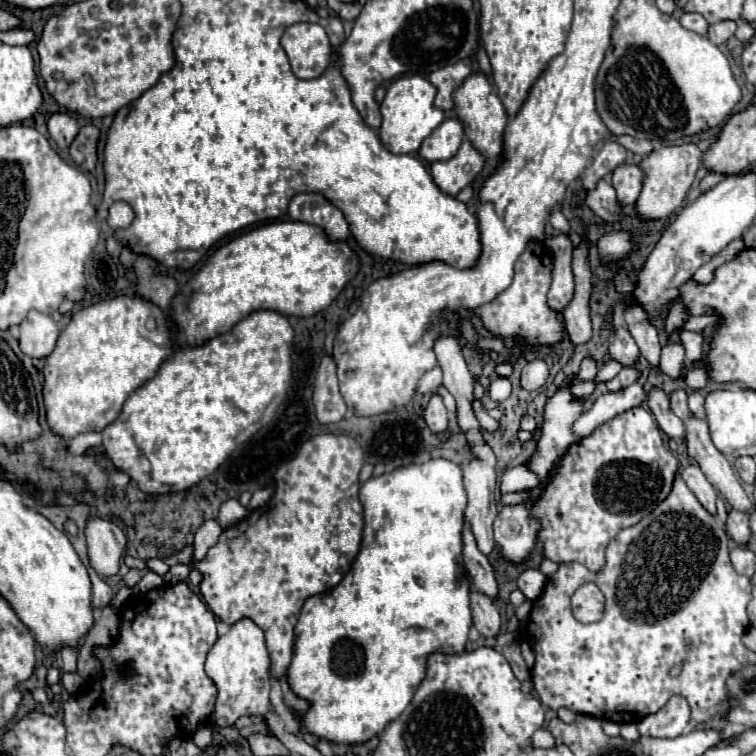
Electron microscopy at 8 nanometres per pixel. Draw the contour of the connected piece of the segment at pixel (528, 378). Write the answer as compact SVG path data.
M535 359L527 363L521 371L521 387L527 391L539 389L547 381L547 363L543 359Z

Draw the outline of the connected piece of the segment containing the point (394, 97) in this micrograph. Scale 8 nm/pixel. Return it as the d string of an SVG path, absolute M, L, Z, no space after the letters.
M403 75L389 85L387 95L381 103L383 123L379 127L379 139L387 151L415 153L421 141L429 137L431 131L445 119L443 111L433 107L433 97L435 97L433 85L429 85L429 81L421 75Z

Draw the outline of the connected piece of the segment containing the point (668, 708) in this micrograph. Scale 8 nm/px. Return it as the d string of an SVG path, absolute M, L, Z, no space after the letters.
M671 697L663 709L643 717L637 723L641 735L647 737L679 737L689 723L689 705L683 697Z

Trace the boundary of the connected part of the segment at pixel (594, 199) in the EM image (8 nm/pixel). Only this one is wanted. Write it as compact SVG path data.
M599 179L595 189L587 191L585 195L585 205L595 213L599 215L603 221L617 221L619 219L619 213L621 213L621 205L617 203L617 195L615 195L615 189L611 183L607 183L605 179Z

